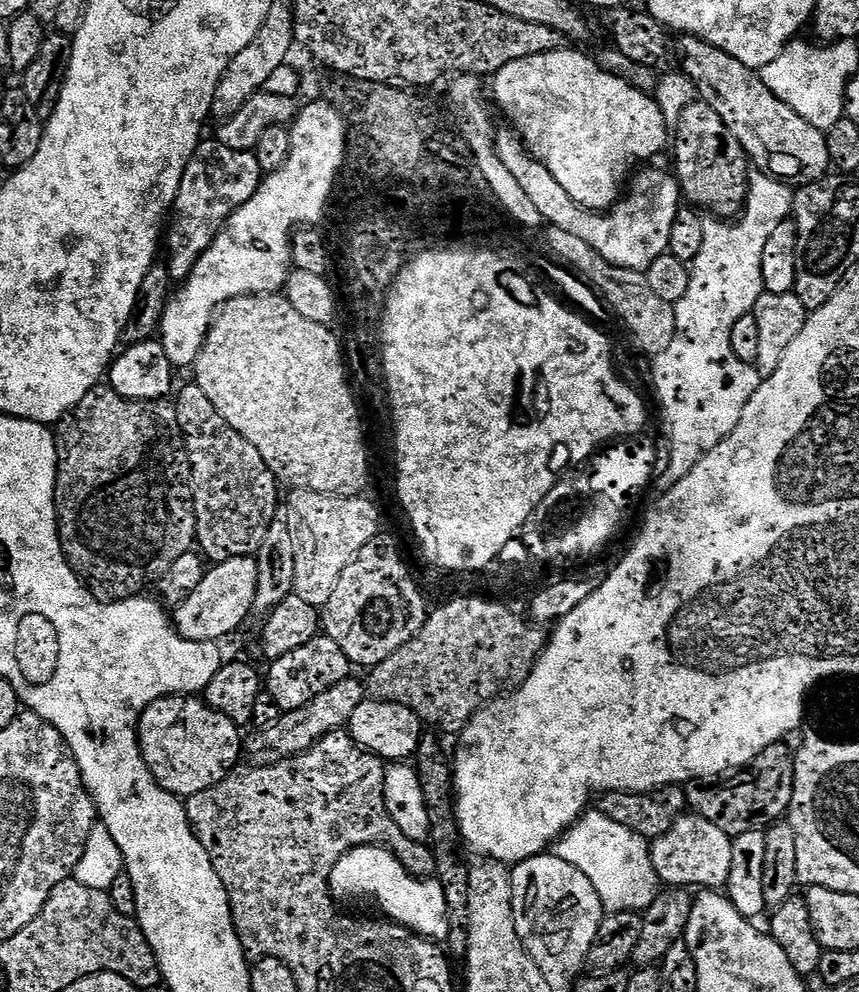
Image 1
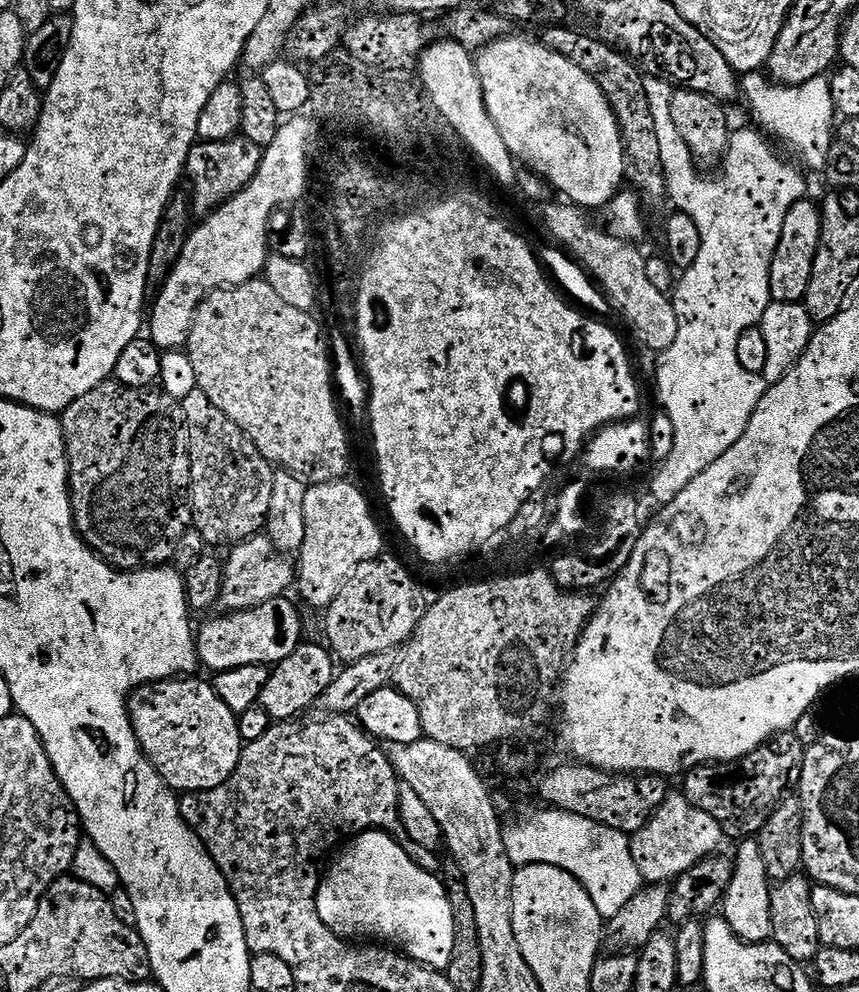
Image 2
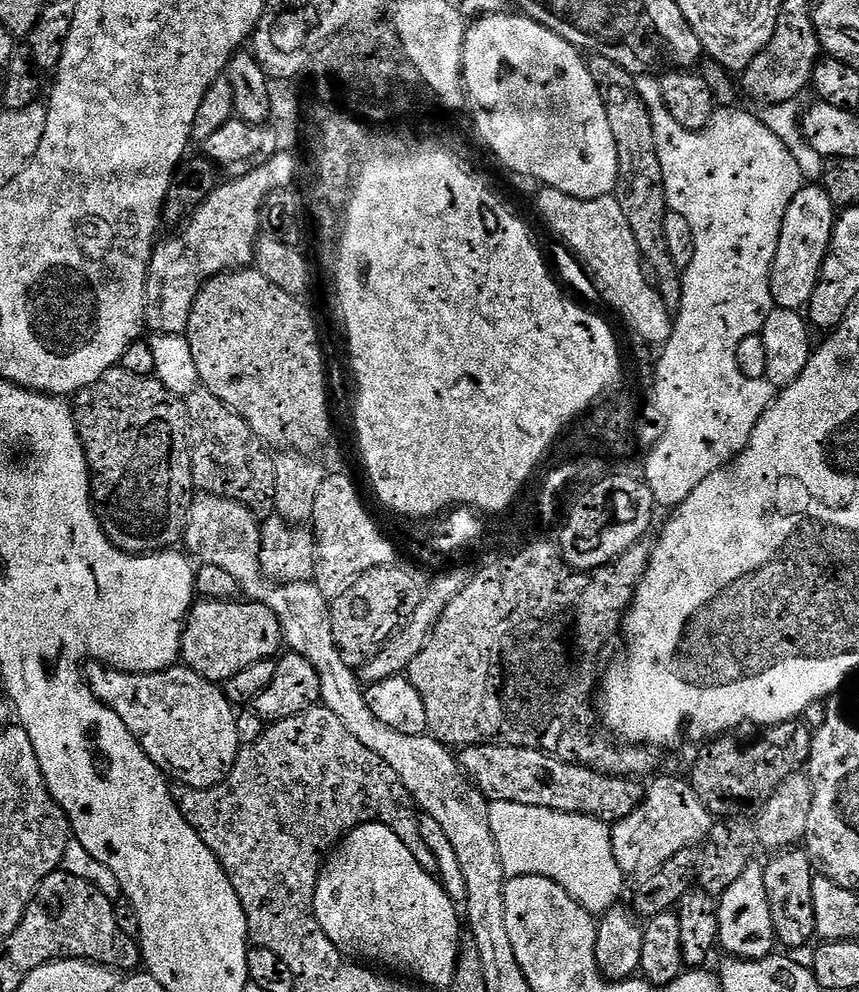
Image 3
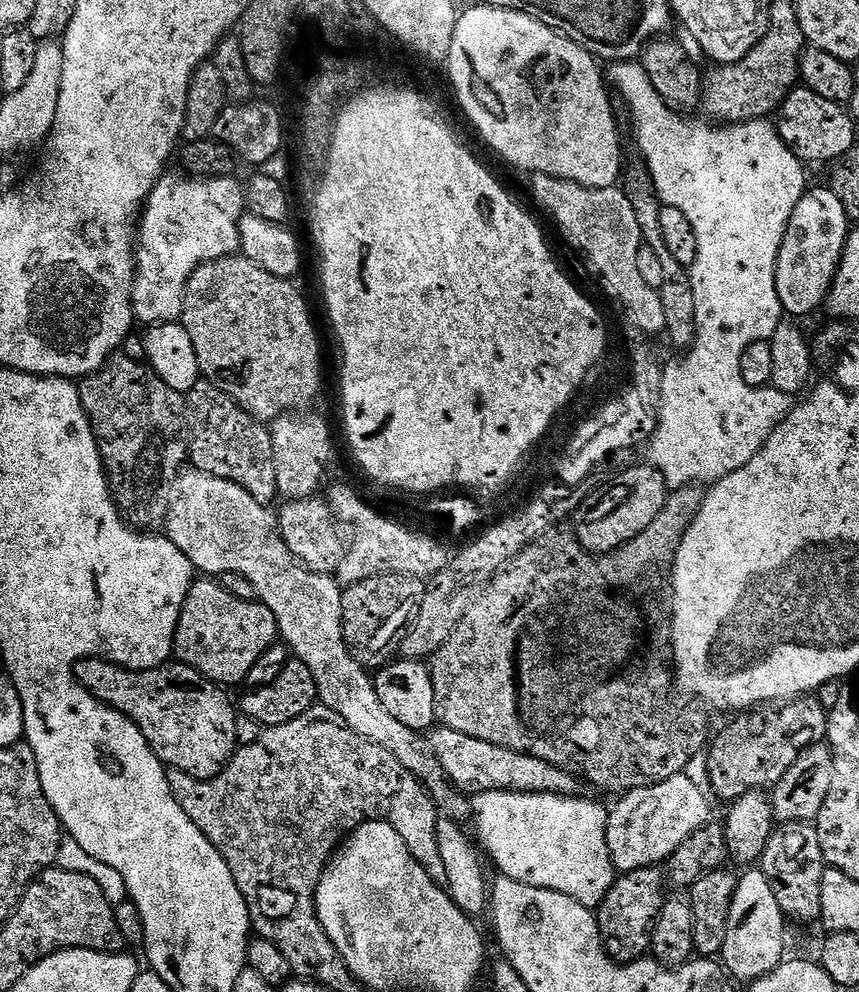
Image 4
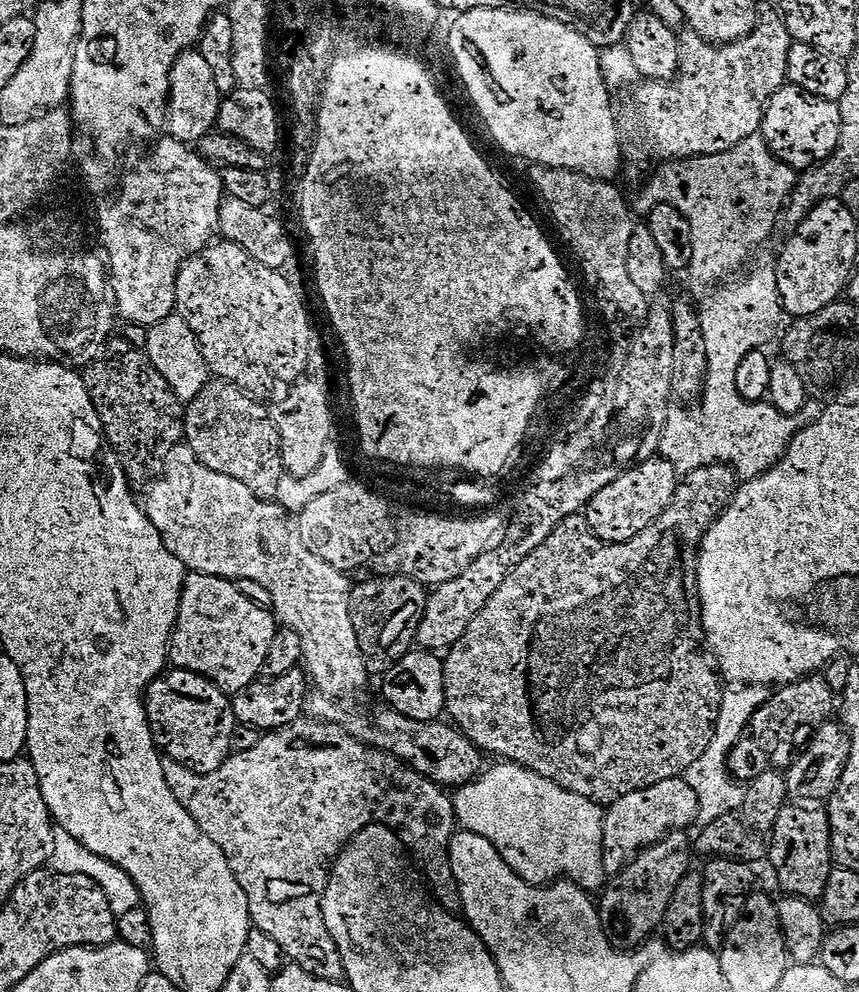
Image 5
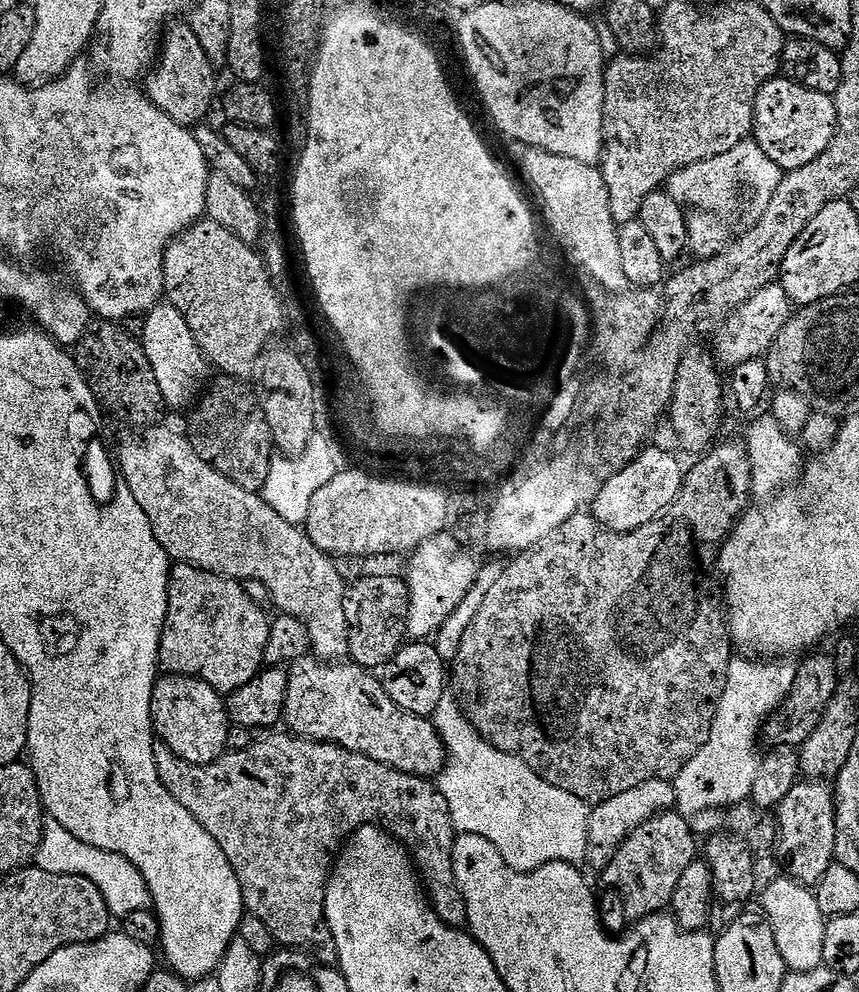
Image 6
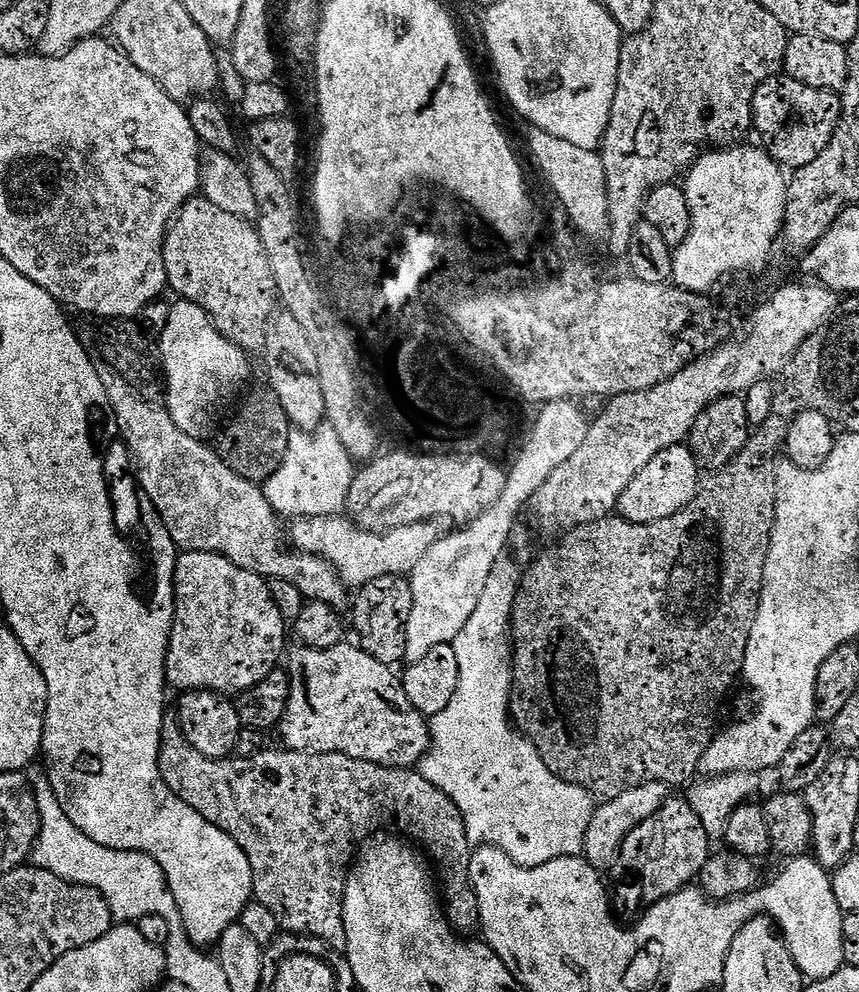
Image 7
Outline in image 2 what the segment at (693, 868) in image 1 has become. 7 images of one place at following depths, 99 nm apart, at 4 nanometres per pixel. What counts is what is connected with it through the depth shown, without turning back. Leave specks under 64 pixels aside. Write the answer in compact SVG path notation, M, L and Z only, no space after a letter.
M669 794L656 813L630 836L634 864L638 866L641 881L648 884L675 881L696 863L719 853L720 839L725 836L719 822L704 807L694 806L683 794Z

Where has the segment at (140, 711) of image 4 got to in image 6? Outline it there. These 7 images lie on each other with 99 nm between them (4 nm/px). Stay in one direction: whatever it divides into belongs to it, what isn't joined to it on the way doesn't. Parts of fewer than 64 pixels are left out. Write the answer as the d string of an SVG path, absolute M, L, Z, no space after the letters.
M161 677L152 695L152 725L157 739L176 756L191 764L208 765L225 755L228 744L228 709L216 689L192 677Z

